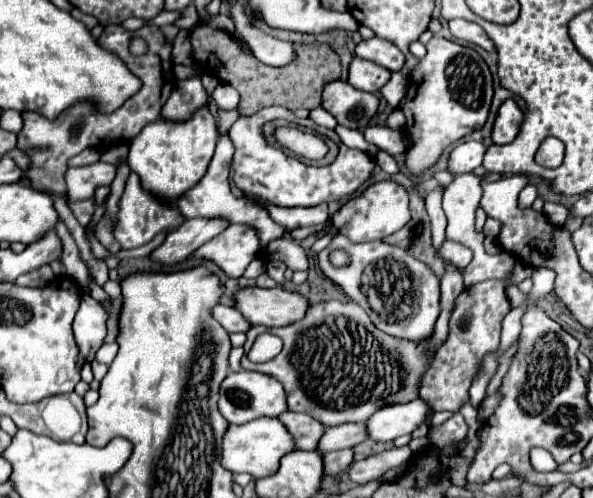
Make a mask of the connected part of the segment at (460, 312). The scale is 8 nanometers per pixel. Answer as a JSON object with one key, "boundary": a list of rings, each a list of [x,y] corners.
{"boundary":[[[517,260],[509,282],[497,282],[497,280],[479,282],[477,286],[473,286],[473,292],[463,292],[461,300],[455,302],[453,314],[449,318],[449,334],[447,334],[445,342],[439,346],[431,368],[425,372],[425,376],[421,380],[419,396],[433,410],[457,412],[461,408],[461,404],[467,402],[469,386],[481,364],[481,358],[499,346],[501,322],[503,322],[505,314],[511,310],[509,300],[505,296],[505,288],[509,284],[519,284],[521,280],[529,278],[531,272],[533,272],[533,268],[529,264]]]}

